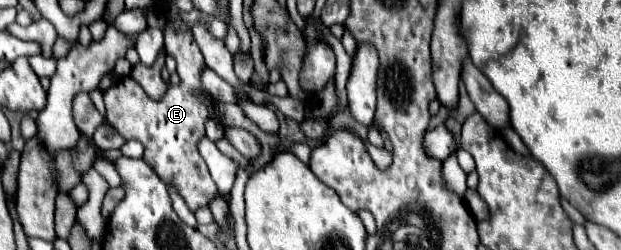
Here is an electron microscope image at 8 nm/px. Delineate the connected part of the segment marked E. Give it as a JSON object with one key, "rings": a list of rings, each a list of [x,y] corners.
{"rings":[[[173,16],[167,22],[165,46],[169,52],[173,52],[177,60],[177,74],[181,78],[179,86],[169,86],[161,100],[153,100],[133,78],[127,76],[119,78],[107,92],[103,92],[103,100],[107,106],[109,124],[125,140],[139,140],[145,148],[143,160],[153,166],[153,170],[159,174],[159,178],[163,178],[167,186],[173,186],[181,194],[189,208],[197,210],[199,206],[207,206],[207,202],[217,194],[207,164],[197,150],[197,142],[205,134],[205,120],[209,114],[203,102],[193,96],[193,92],[203,90],[199,82],[199,72],[205,62],[199,46],[191,36],[189,26],[179,16]]]}

